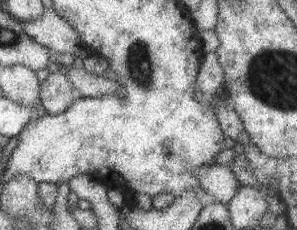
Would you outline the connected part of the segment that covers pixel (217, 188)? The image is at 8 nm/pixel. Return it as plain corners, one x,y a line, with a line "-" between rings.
197,165
194,176
198,178
200,188
204,193
212,195
215,200
225,205
236,195
240,187
228,166

